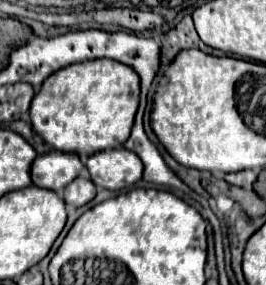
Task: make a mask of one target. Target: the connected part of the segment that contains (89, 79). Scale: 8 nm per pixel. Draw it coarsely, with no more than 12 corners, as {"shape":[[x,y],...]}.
{"shape":[[73,63],[33,97],[33,131],[85,163],[121,147],[137,73]]}

